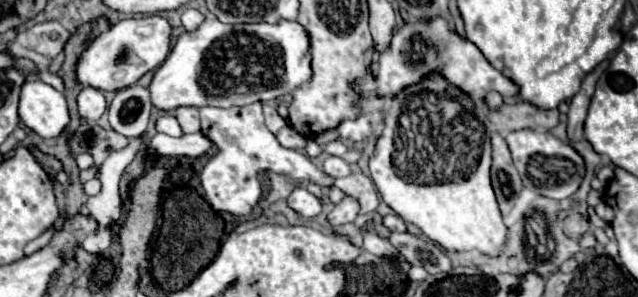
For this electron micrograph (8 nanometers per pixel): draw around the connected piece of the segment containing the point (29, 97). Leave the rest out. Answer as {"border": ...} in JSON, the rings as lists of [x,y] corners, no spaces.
{"border":[[[30,79],[22,87],[18,113],[22,123],[42,137],[60,137],[70,123],[64,93],[40,79]]]}

